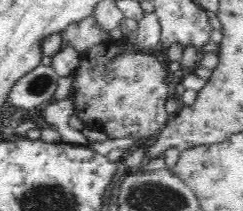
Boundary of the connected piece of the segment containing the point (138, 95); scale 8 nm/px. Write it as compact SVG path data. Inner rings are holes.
M124 30L120 39L100 40L79 52L76 67L70 72L66 99L72 103L70 117L84 127L114 139L155 137L170 118L166 109L168 71L150 50L136 50L133 34Z

